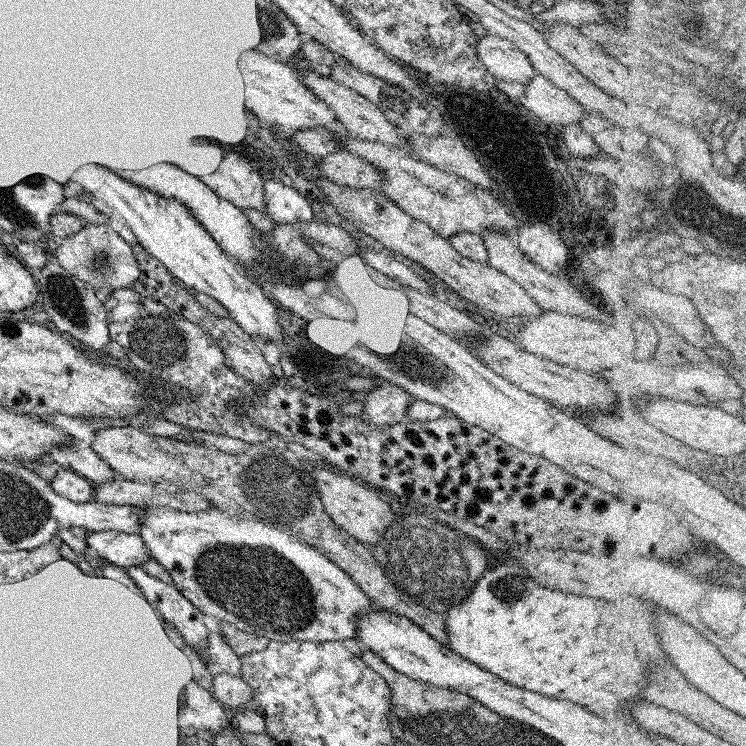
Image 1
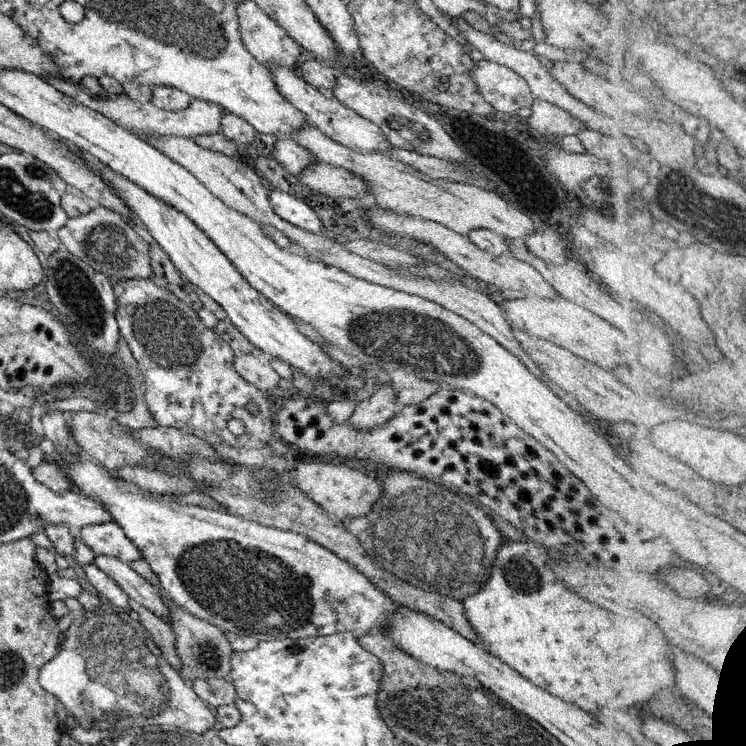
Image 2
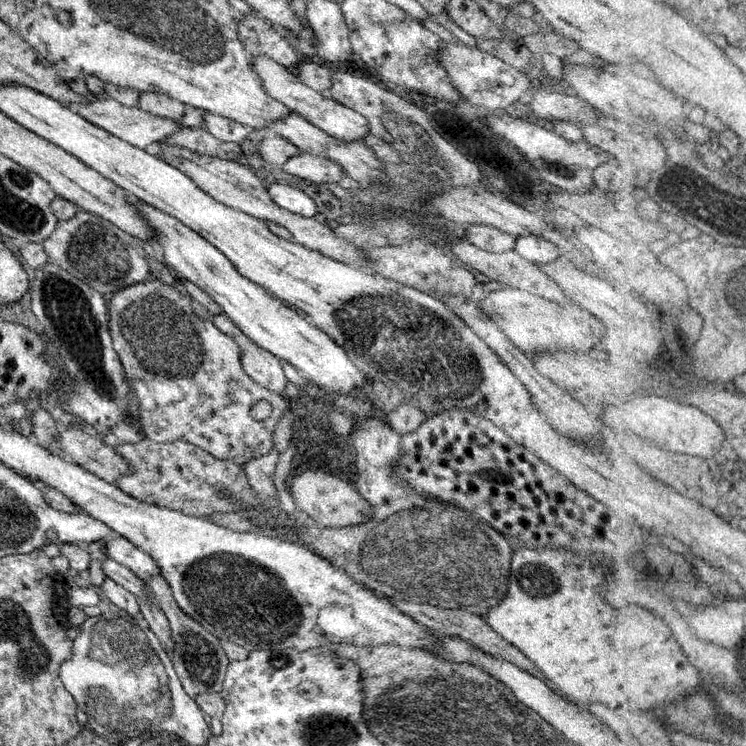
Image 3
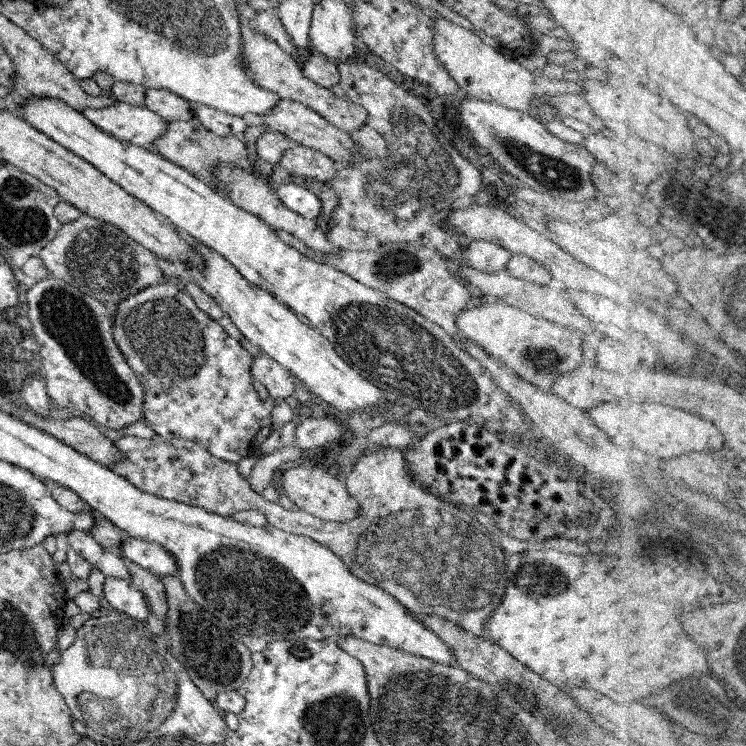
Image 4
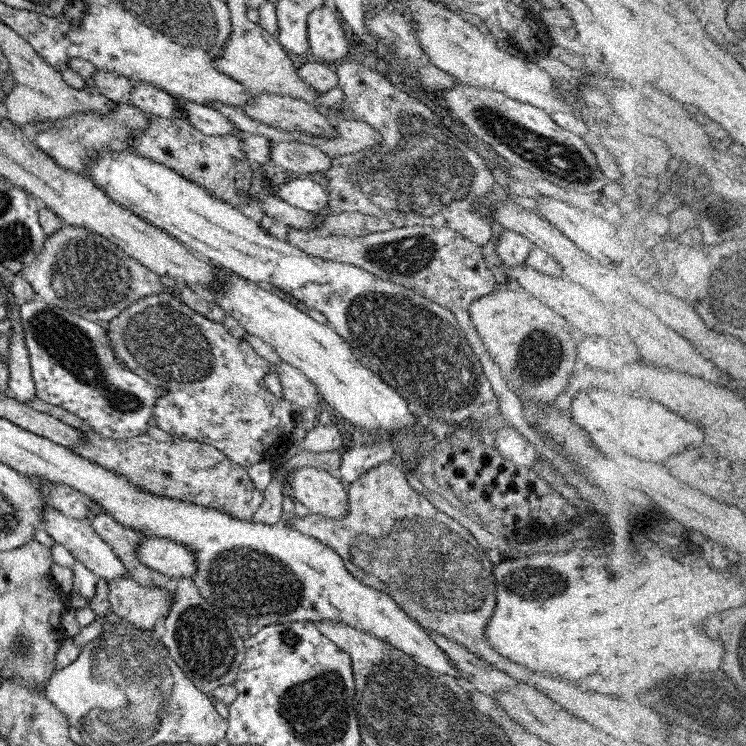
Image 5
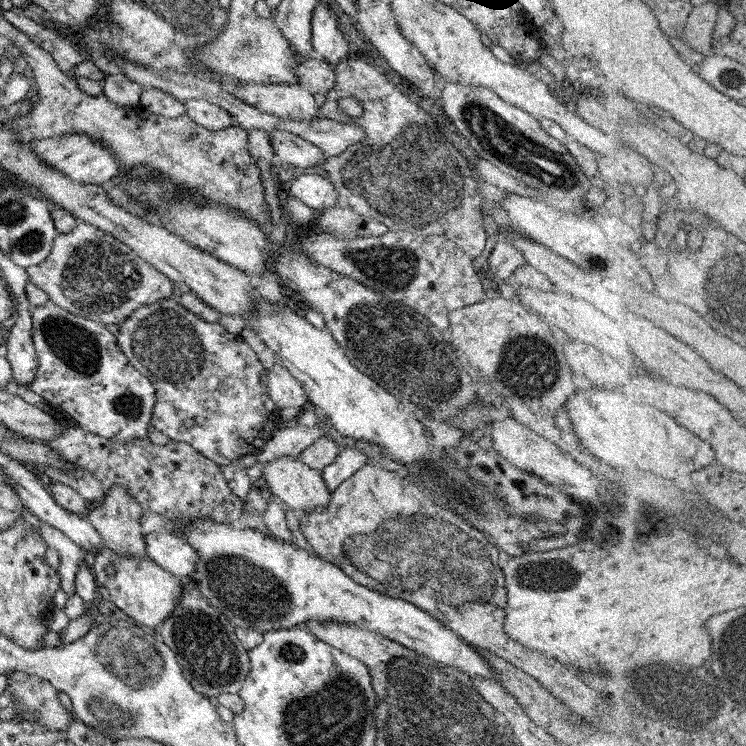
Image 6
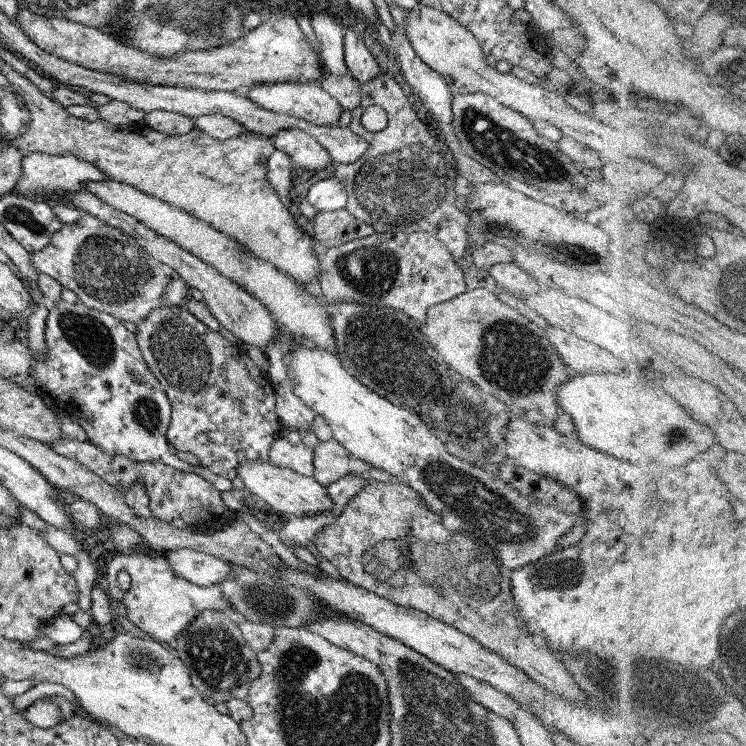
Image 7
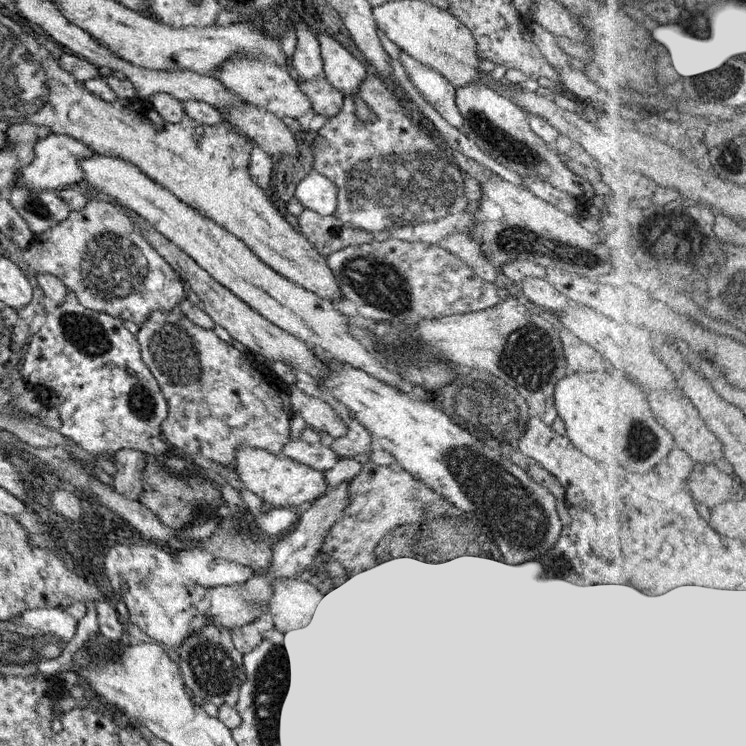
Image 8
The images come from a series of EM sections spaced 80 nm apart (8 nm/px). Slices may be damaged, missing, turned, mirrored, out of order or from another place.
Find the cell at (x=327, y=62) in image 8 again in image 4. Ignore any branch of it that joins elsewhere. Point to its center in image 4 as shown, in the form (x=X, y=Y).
(x=331, y=25)

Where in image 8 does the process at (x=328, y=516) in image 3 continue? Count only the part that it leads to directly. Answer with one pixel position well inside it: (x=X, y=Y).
(x=280, y=481)

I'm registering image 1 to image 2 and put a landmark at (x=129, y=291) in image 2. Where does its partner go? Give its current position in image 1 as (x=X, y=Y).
(x=124, y=306)

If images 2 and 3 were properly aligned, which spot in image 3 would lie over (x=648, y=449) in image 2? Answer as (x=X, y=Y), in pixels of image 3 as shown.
(x=624, y=428)

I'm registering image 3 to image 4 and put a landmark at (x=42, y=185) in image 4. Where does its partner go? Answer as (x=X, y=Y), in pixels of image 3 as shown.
(x=40, y=180)

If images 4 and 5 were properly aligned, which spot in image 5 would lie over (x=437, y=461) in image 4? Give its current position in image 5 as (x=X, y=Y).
(x=432, y=468)

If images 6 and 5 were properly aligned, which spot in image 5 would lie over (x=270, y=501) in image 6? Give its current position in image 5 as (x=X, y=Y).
(x=291, y=502)

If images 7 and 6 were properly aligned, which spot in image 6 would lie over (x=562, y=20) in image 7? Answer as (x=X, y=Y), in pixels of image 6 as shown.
(x=554, y=13)

